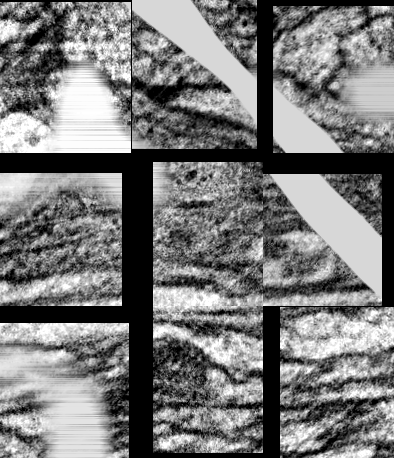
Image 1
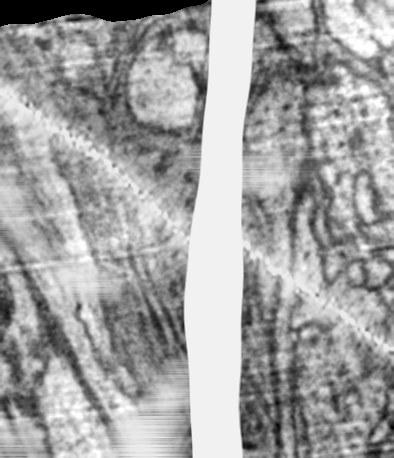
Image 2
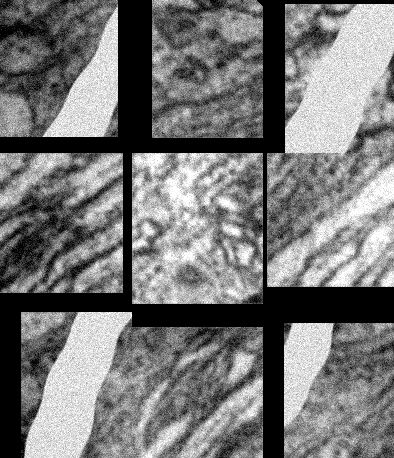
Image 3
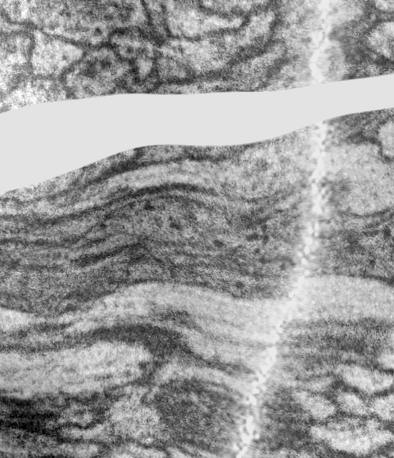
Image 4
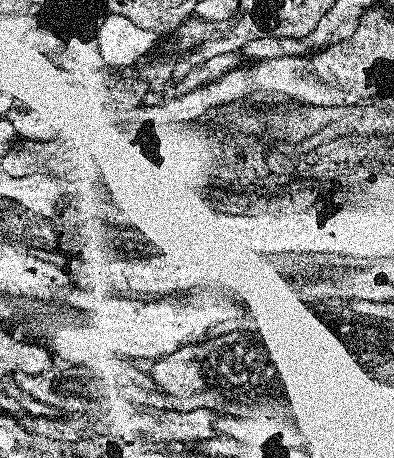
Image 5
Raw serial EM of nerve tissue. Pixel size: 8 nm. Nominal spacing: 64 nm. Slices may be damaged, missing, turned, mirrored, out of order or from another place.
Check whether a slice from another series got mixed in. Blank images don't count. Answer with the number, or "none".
none

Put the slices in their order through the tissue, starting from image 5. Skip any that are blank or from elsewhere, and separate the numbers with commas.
5, 4, 2, 1, 3

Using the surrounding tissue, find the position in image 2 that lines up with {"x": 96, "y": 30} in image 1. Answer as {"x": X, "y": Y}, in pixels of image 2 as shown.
{"x": 340, "y": 140}

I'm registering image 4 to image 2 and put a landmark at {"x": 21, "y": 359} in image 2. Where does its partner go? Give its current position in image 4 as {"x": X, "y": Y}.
{"x": 119, "y": 390}

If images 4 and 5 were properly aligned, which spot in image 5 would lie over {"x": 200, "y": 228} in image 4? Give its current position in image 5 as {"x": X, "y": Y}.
{"x": 273, "y": 141}

